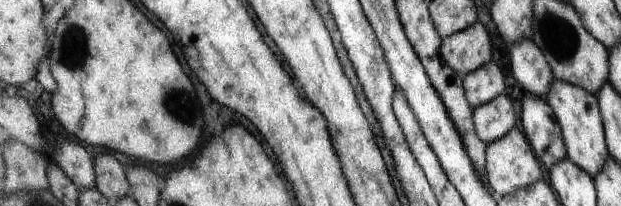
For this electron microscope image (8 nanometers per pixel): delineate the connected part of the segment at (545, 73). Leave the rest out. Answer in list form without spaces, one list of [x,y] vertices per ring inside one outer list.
[[[532,40],[507,45],[512,74],[523,92],[544,98],[556,78],[545,53]]]

